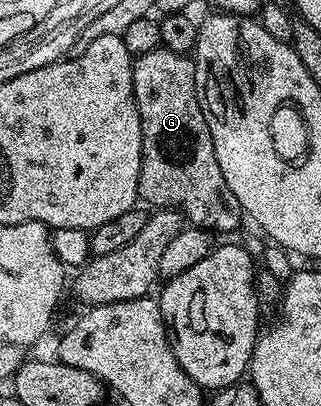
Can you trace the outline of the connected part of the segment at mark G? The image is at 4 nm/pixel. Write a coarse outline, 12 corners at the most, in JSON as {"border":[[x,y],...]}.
{"border":[[134,58],[139,196],[231,233],[229,199],[195,63]]}

